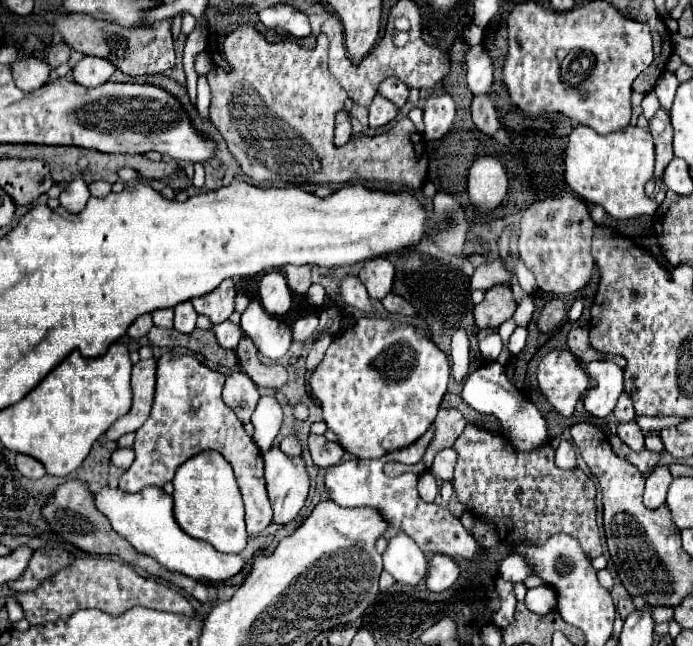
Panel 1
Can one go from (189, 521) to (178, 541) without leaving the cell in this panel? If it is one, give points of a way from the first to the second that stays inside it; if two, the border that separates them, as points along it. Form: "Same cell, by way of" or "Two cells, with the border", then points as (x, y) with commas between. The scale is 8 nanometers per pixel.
Two cells, with the border (172, 495), (174, 499), (173, 513), (175, 521), (187, 535), (201, 541), (206, 541), (221, 553), (239, 554)

